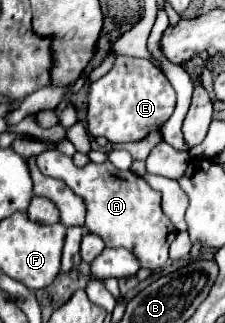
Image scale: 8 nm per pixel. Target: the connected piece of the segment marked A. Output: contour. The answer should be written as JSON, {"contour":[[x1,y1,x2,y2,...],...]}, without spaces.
{"contour":[[60,150,44,152,36,158,38,170,44,176,52,176,62,180,76,196,80,196,86,204,86,228,92,234,98,234,108,248,128,248,136,252,142,268,162,268,168,260,168,248,176,238,174,224,164,216,160,208,160,192,150,188,148,182,134,172,118,170,110,162,86,166,74,166,72,158,64,156]]}

